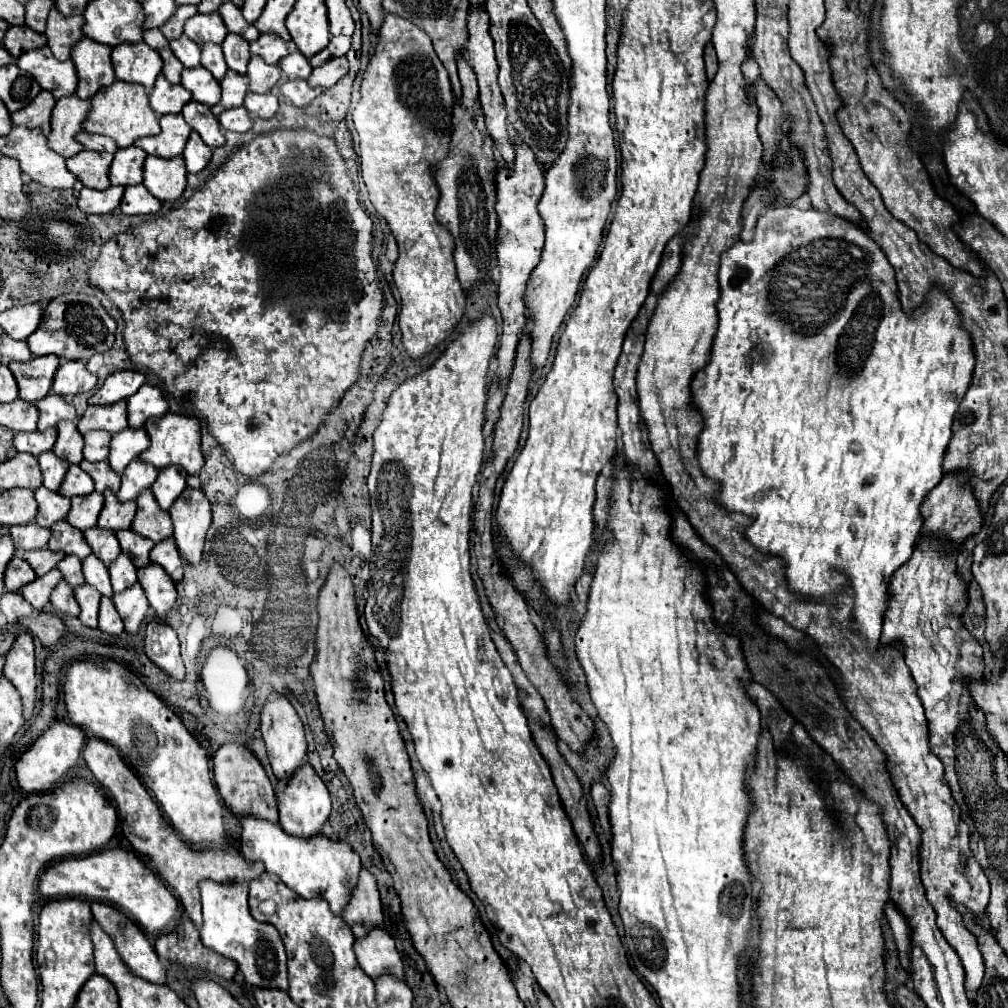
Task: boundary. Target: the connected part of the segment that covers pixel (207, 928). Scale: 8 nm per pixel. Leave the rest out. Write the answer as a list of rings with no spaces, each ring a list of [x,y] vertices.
[[[206,879],[198,887],[202,893],[202,915],[204,915],[204,925],[200,929],[202,943],[228,959],[234,959],[244,975],[248,989],[250,987],[288,989],[284,943],[276,927],[260,923],[250,915],[248,883],[216,883]]]

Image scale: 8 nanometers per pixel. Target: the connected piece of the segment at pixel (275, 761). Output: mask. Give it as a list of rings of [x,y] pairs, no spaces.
[[[270,693],[262,713],[260,713],[260,731],[268,749],[268,759],[272,765],[272,771],[278,779],[288,781],[290,775],[294,773],[294,769],[298,769],[304,763],[306,757],[306,739],[304,739],[304,727],[302,721],[296,713],[296,709],[292,707],[292,703],[280,695],[280,693]]]

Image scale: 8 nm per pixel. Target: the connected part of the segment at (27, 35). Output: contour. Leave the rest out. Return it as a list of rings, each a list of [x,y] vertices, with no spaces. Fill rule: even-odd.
[[[26,25],[10,27],[6,31],[4,47],[10,51],[10,55],[14,55],[14,59],[18,59],[22,53],[26,53],[30,49],[38,49],[38,47],[44,47],[44,45],[46,45],[46,37],[42,33],[32,31]]]

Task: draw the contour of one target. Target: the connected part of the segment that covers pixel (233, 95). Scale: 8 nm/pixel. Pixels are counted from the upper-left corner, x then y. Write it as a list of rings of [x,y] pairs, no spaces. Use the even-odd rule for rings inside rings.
[[[226,71],[226,75],[222,77],[220,81],[220,87],[222,87],[222,97],[220,101],[212,107],[212,113],[218,117],[222,111],[226,109],[234,109],[234,107],[240,107],[244,103],[244,95],[248,93],[248,83],[246,83],[246,77],[238,75],[236,71]]]

